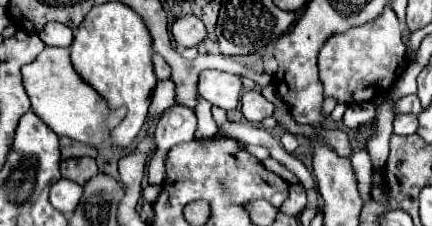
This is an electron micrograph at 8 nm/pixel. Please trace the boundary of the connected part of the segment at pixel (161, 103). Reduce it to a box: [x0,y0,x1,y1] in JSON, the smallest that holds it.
[150,79,176,125]

